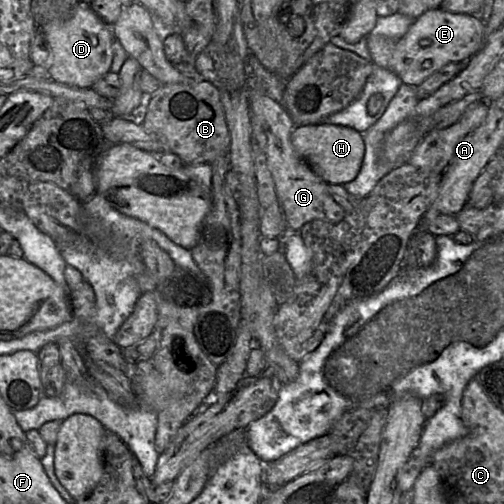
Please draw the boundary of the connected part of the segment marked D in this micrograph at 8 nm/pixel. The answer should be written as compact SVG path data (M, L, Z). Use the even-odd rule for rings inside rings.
M77 4L67 15L46 23L41 32L52 53L51 64L46 70L51 79L71 87L92 88L100 77L110 71L114 35L111 27L90 5Z

